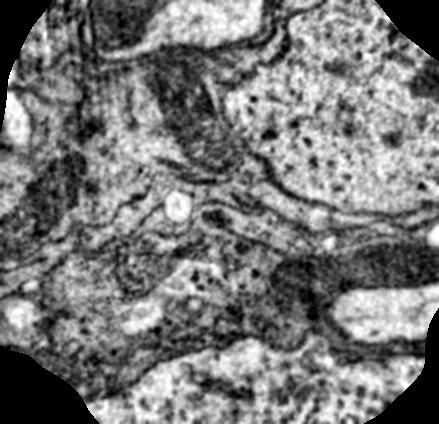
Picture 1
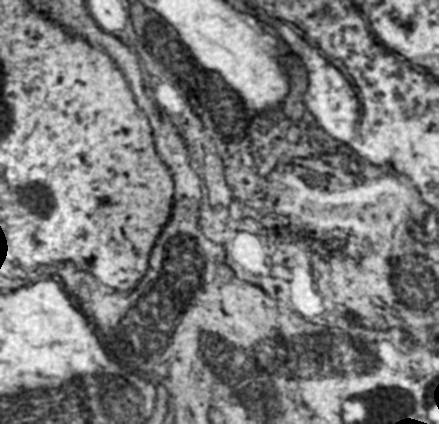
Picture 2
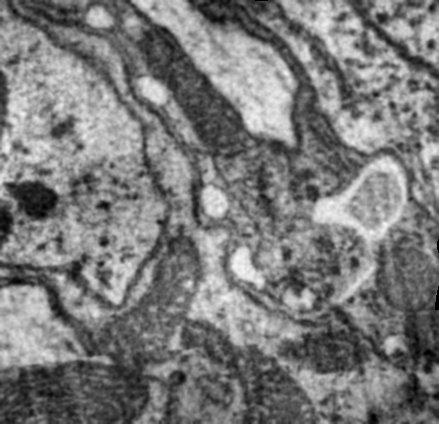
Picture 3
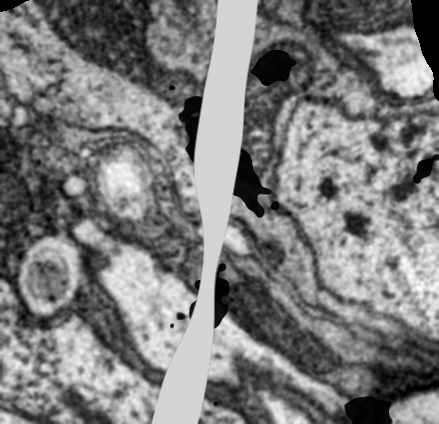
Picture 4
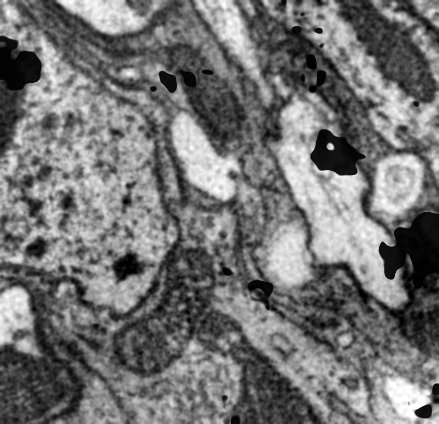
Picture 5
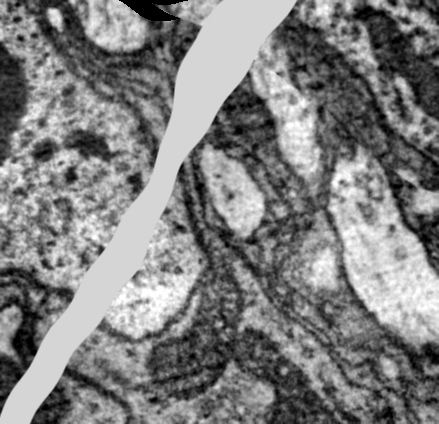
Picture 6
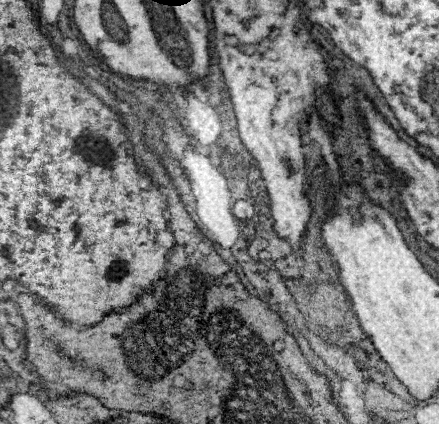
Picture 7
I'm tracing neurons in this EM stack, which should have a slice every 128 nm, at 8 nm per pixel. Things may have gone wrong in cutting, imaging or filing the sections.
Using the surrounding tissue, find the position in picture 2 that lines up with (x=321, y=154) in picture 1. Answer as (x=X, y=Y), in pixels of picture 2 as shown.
(x=113, y=165)

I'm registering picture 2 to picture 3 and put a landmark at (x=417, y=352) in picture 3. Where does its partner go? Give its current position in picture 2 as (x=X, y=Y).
(x=407, y=353)

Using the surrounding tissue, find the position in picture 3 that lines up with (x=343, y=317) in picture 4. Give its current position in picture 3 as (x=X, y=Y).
(x=129, y=86)

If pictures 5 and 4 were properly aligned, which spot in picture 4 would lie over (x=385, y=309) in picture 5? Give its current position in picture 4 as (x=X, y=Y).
(x=27, y=158)

